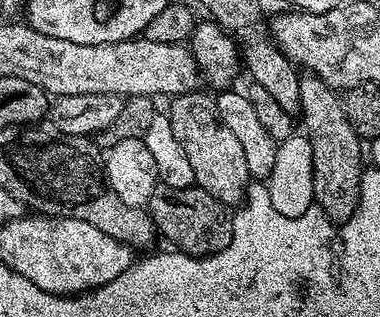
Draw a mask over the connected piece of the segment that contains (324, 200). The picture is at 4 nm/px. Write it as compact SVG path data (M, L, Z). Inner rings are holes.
M304 73L300 76L300 109L299 118L304 118L303 134L308 136L310 149L314 157L314 203L327 213L329 219L333 221L347 221L356 212L356 206L360 200L360 155L356 151L344 151L348 147L348 139L344 135L339 135L336 131L349 130L346 121L346 113L342 106L342 99L333 88L326 85L317 75Z

